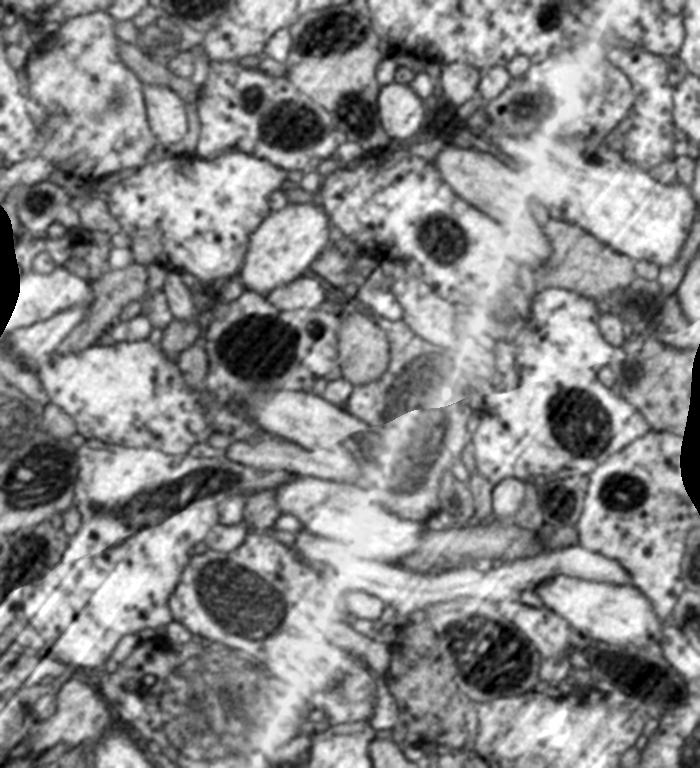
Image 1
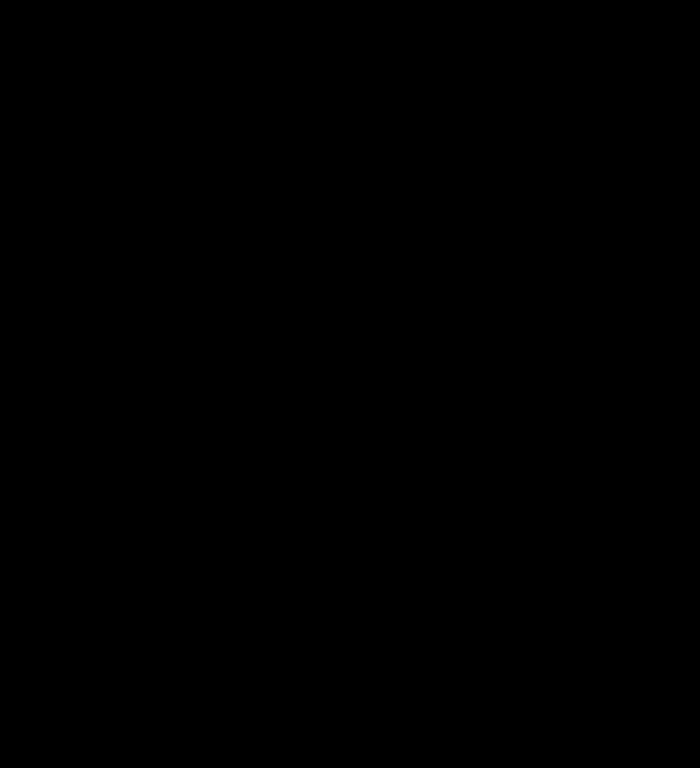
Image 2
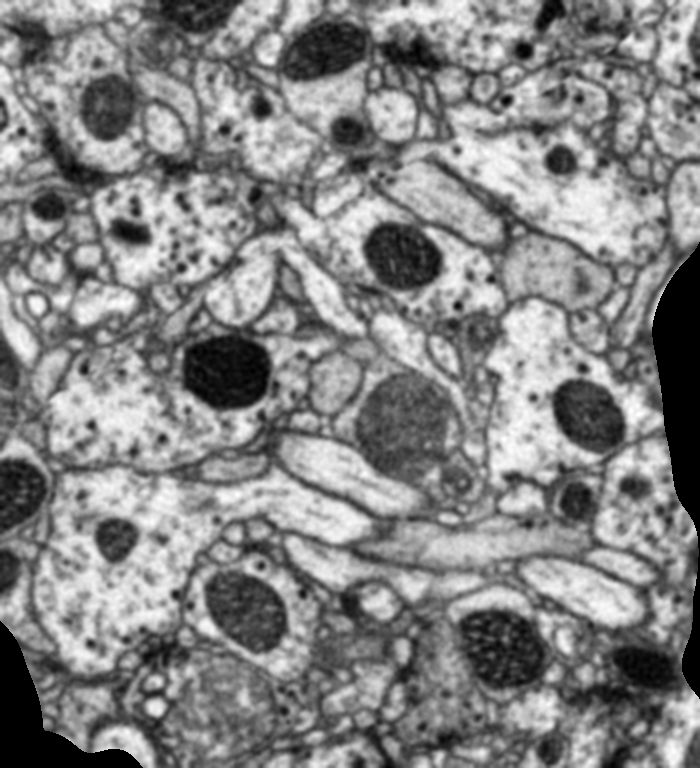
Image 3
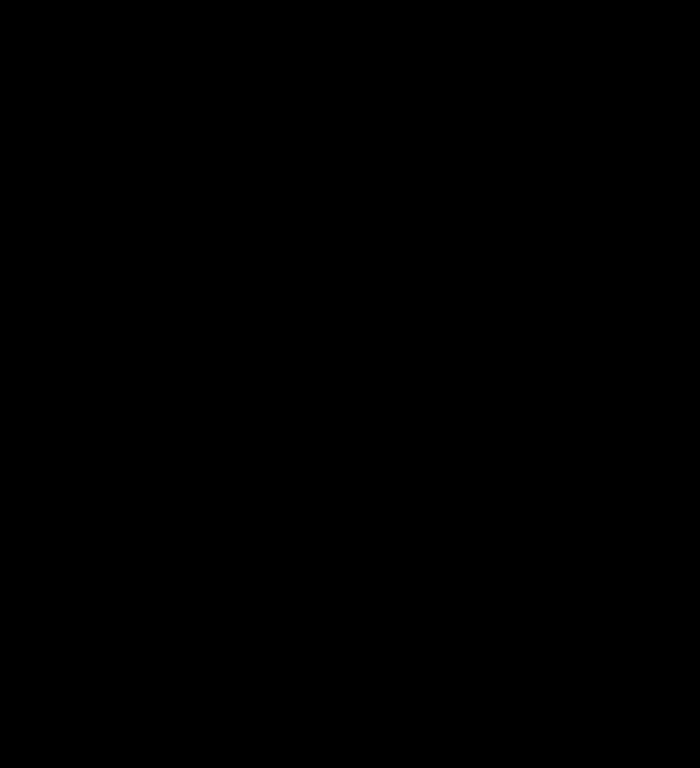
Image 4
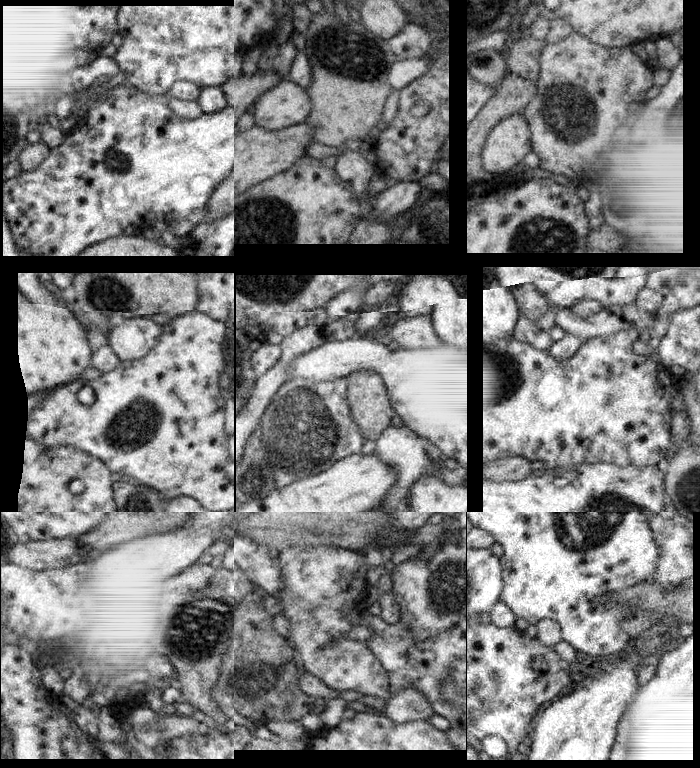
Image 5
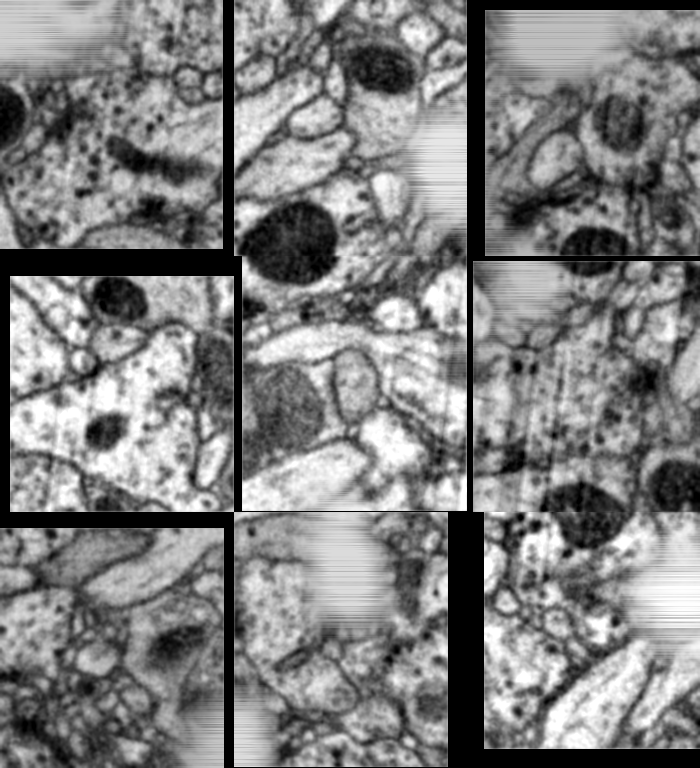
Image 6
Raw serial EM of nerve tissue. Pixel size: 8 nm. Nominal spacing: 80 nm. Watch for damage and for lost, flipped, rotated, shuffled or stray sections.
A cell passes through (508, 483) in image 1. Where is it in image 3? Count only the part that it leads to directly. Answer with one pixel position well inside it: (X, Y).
(527, 498)

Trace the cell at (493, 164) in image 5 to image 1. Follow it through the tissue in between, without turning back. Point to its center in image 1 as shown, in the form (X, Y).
(167, 119)

